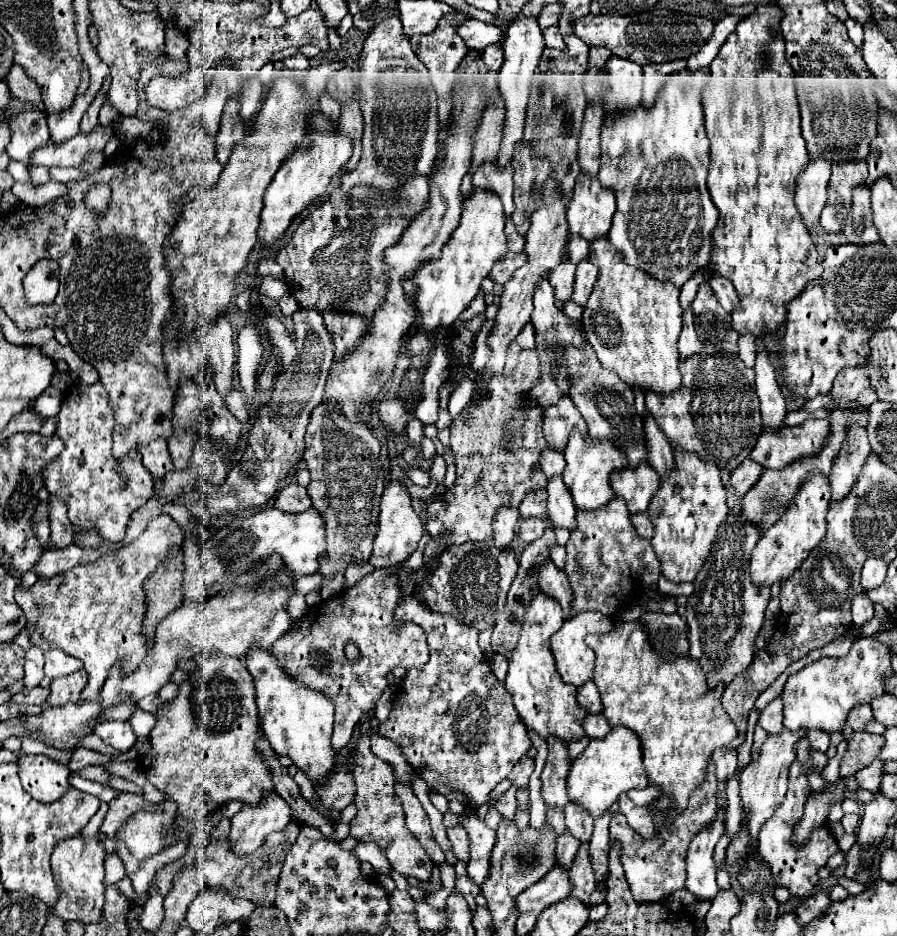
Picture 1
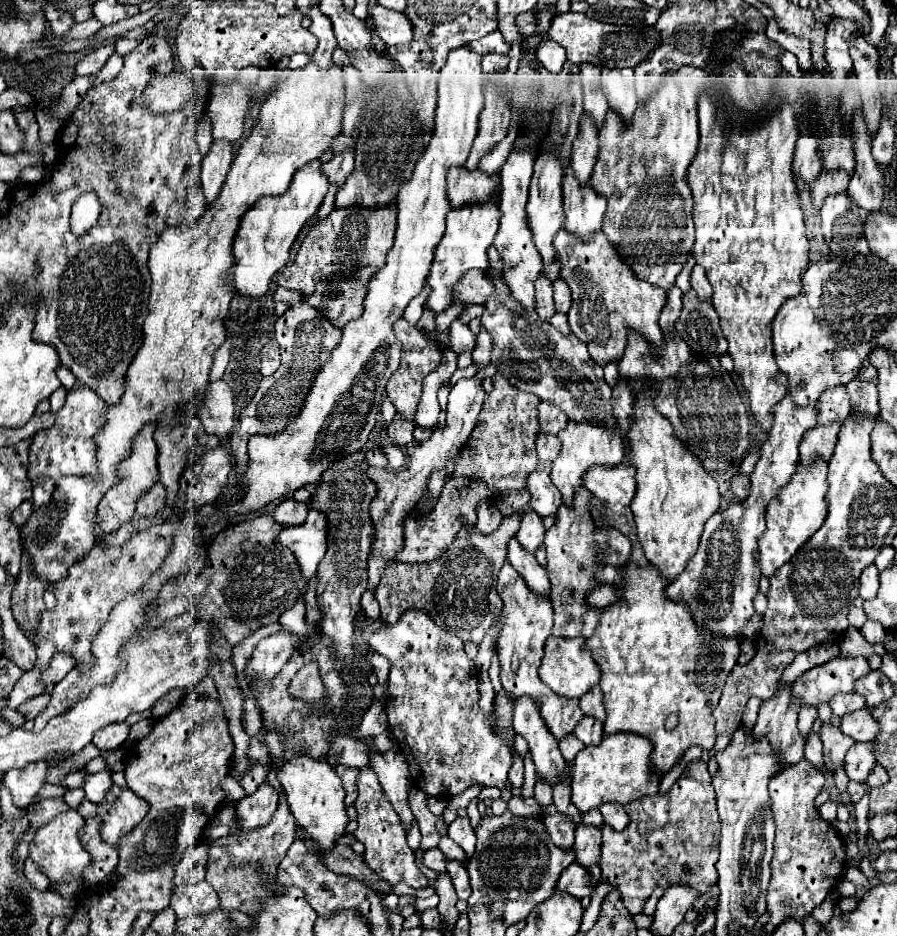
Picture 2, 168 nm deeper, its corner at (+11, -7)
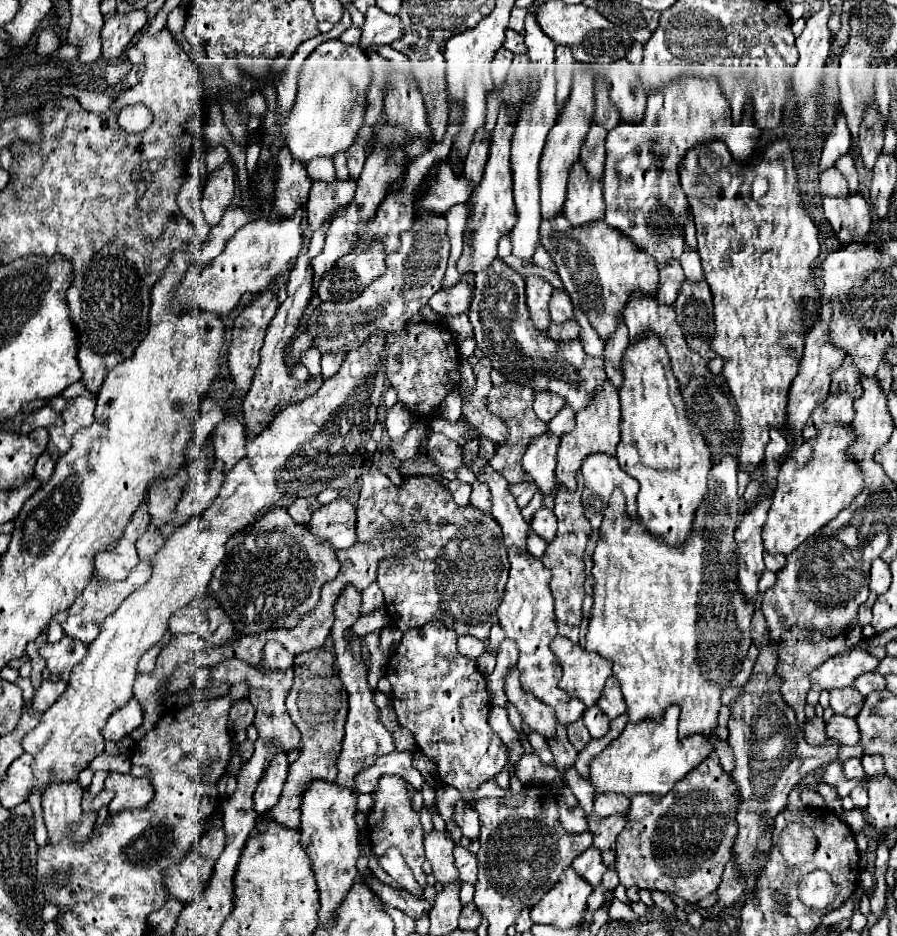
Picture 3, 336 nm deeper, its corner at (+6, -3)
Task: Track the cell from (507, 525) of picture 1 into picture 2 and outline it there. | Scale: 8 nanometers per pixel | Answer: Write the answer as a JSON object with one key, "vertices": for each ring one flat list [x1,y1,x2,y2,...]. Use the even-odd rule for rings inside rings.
{"vertices":[[485,501,485,505,479,505,479,509,477,509,477,525,475,525,477,533,489,535,501,525,501,521,503,521,503,515,495,507,495,503]]}

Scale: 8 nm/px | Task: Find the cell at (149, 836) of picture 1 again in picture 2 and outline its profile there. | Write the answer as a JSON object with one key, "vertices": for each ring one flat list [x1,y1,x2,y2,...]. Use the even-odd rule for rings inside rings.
{"vertices":[[113,785,107,793,105,803,99,805,101,815,101,829,99,835,105,843,119,849,121,837,131,833,147,815,149,803,139,799,129,787]]}

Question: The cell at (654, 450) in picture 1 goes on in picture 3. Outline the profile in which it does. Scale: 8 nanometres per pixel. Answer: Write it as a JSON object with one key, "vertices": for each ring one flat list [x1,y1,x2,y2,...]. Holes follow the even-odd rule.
{"vertices":[[618,317,620,323,616,327,616,331,604,339,604,371,610,379,612,385,620,387,622,383,622,357,624,357,624,351,626,347,630,345,630,339,628,339,628,329,622,321,622,317]]}

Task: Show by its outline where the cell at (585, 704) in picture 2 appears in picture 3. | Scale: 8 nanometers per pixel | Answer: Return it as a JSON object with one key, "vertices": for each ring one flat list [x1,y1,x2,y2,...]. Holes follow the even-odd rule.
{"vertices":[[608,677,606,687,602,691,602,697,598,701,598,707,610,719,616,719,618,715,622,715,626,711,626,703,624,703,624,697,622,697,622,691,620,691,620,683,614,677]]}

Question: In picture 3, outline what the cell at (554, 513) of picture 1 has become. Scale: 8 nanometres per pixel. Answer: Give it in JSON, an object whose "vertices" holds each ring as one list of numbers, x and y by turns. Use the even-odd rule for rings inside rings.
{"vertices":[[546,431,546,433,534,437,534,441,530,441,530,445,526,449,526,457,522,459,526,473,530,473,534,477,534,483,542,489,544,495,552,493,552,489,556,485,554,467,556,467,558,441,560,441,560,437]]}

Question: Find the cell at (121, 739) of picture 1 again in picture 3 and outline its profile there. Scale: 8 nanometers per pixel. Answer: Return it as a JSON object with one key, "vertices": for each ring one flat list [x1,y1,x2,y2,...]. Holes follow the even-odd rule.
{"vertices":[[132,697,124,707,112,713,106,727,102,729,102,737,108,741,118,741,130,735,140,725,142,725,142,709,140,709,140,703]]}

